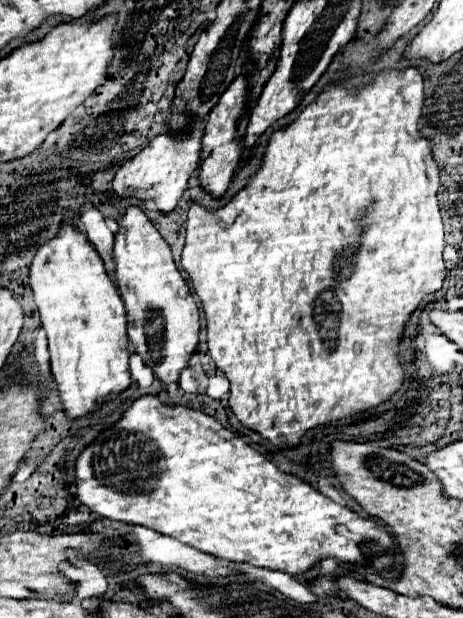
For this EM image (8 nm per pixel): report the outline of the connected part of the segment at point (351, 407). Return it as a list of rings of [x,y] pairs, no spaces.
[[[408,68],[404,72],[392,70],[376,74],[368,86],[358,90],[348,90],[342,84],[326,86],[324,92],[318,94],[318,98],[306,110],[300,112],[296,122],[292,122],[286,130],[272,134],[260,172],[224,208],[212,214],[200,204],[192,204],[188,210],[186,244],[182,250],[180,264],[190,276],[194,292],[200,298],[206,314],[208,352],[216,368],[220,368],[230,380],[228,406],[242,422],[242,426],[258,432],[262,438],[266,438],[279,449],[297,446],[304,434],[312,428],[328,426],[332,422],[350,418],[354,414],[384,404],[404,384],[404,366],[398,358],[398,344],[404,338],[404,326],[410,314],[422,304],[424,296],[438,292],[446,278],[446,268],[442,260],[444,224],[436,198],[440,186],[440,170],[430,154],[430,140],[422,138],[418,132],[422,106],[424,80],[416,68]]]

